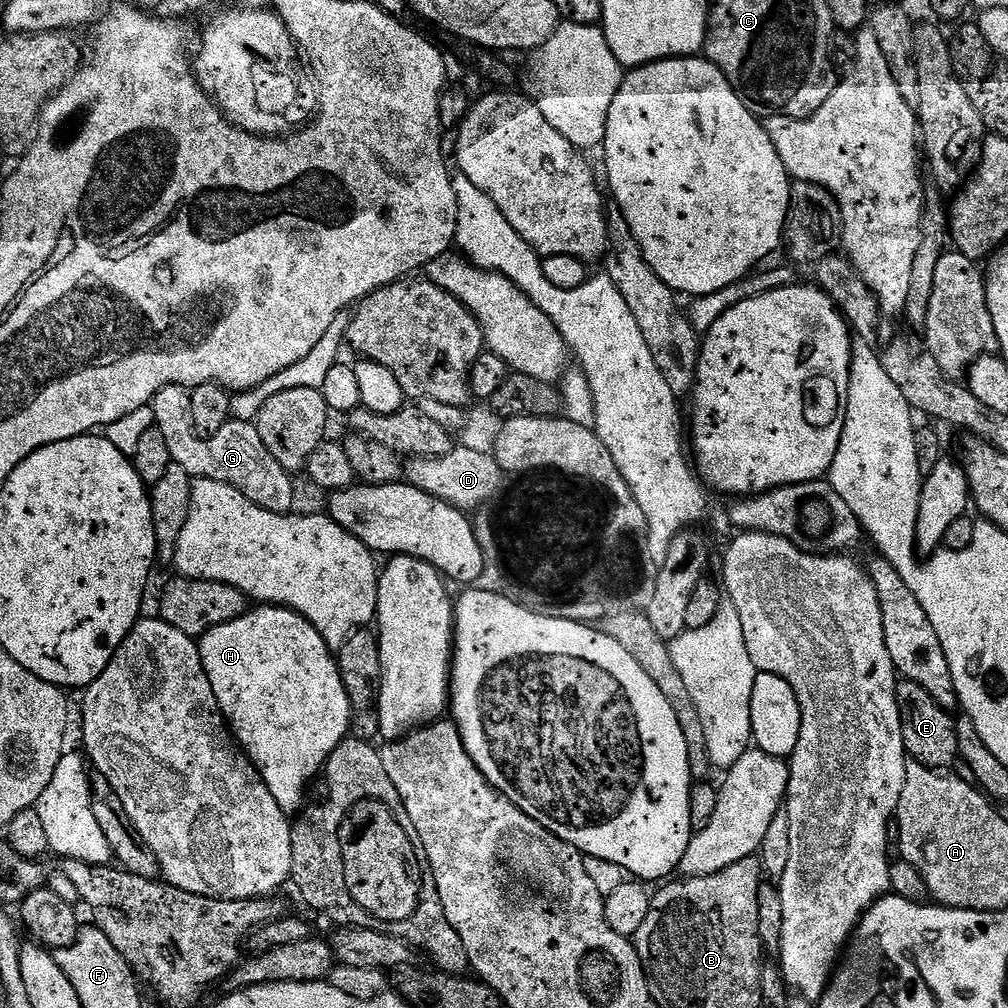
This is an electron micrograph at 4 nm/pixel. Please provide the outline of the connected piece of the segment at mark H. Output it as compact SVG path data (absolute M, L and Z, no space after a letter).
M256 606L253 607L245 616L240 616L237 620L226 622L222 626L214 626L206 635L199 637L200 657L202 666L206 670L206 678L210 678L210 686L214 686L214 698L218 698L218 706L222 710L224 719L228 721L228 727L241 752L247 756L251 764L258 770L262 782L274 794L274 802L278 802L280 809L290 818L295 817L297 813L305 807L304 787L315 778L316 775L325 771L330 754L349 735L352 727L352 715L350 714L350 698L346 694L346 686L342 682L340 665L333 649L326 646L322 634L306 622L297 612L290 608L281 608L279 606Z

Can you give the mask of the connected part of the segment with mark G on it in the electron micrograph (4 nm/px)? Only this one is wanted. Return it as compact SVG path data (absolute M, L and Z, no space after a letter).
M167 384L165 388L158 390L158 394L152 399L150 407L154 426L158 430L162 430L163 438L170 450L172 462L182 466L182 470L186 470L188 476L197 480L213 480L234 486L242 495L250 498L250 502L262 506L262 510L288 514L295 509L292 508L296 504L296 488L292 485L293 477L281 466L278 458L274 458L274 454L270 454L266 450L266 442L262 442L262 438L258 438L255 423L247 424L246 422L232 420L218 434L200 436L194 430L192 393L189 389L177 384Z

